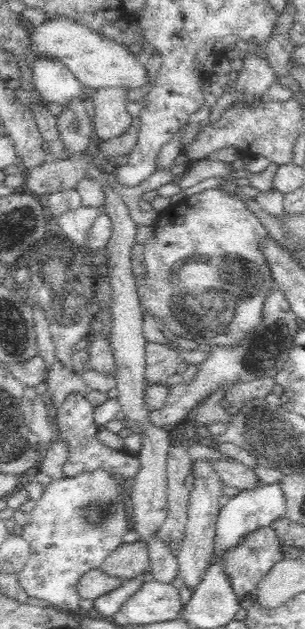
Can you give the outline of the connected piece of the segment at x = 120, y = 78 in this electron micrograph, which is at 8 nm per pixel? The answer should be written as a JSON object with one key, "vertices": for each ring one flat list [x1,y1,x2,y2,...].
{"vertices":[[63,17,47,19,43,24,30,28,29,41,36,57,51,56,58,59,86,90,110,87,126,87,130,90,149,83,139,52,72,20]]}

